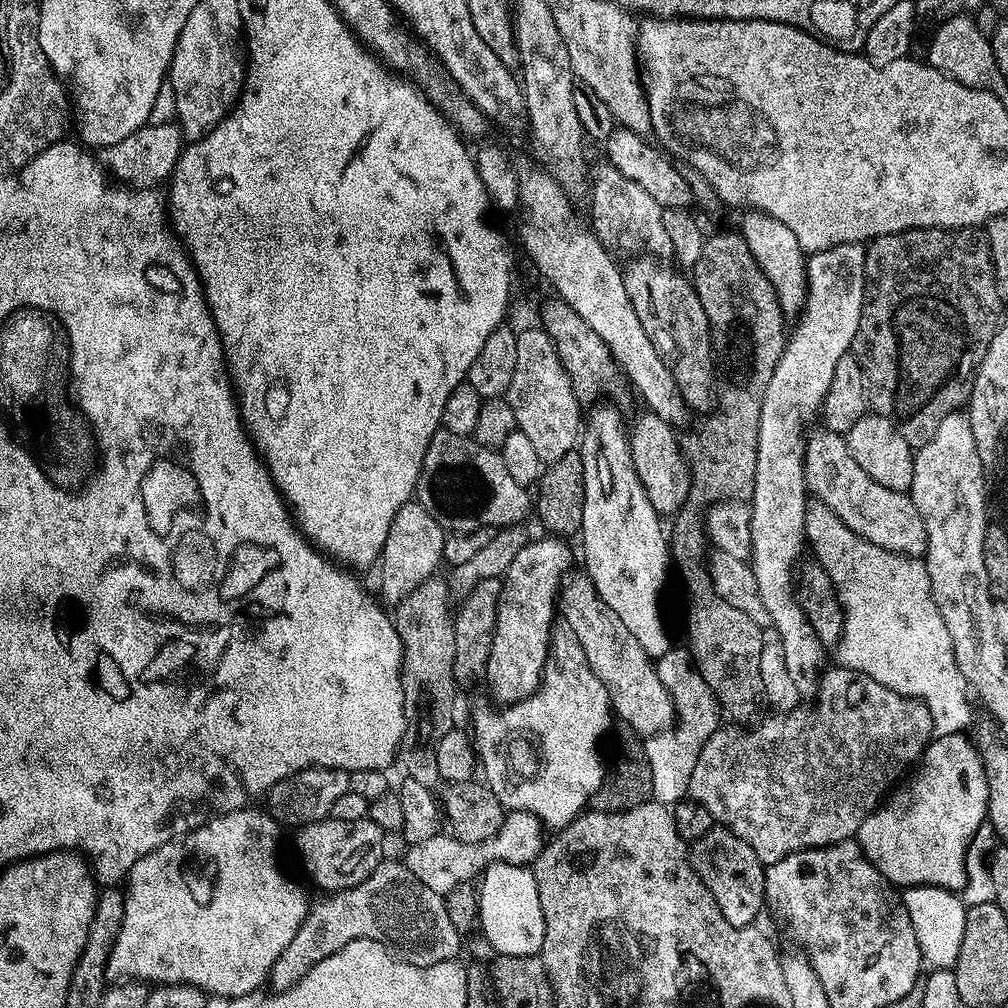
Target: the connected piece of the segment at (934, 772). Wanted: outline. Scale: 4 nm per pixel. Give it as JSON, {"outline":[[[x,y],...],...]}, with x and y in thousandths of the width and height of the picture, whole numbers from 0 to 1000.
{"outline":[[[951,726],[930,729],[904,769],[849,824],[848,832],[857,849],[882,877],[897,883],[913,878],[935,880],[946,886],[955,882],[958,842],[980,808],[978,764],[972,743],[958,730]]]}

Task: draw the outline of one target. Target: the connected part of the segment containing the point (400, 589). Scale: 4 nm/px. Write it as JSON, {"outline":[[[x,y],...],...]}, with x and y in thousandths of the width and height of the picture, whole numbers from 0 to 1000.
{"outline":[[[406,498],[397,503],[387,518],[387,530],[383,530],[383,542],[377,548],[377,587],[375,591],[382,600],[392,601],[423,577],[423,573],[434,570],[440,554],[441,525],[416,498]]]}

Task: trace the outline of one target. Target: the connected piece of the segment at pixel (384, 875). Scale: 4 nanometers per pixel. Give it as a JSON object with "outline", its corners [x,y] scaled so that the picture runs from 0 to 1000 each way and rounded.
{"outline":[[[396,852],[378,853],[367,871],[350,881],[322,888],[320,892],[318,897],[311,896],[307,900],[305,911],[296,919],[296,927],[292,927],[288,938],[272,954],[268,976],[274,984],[290,980],[307,960],[352,933],[373,933],[406,956],[420,960],[455,949],[458,927],[446,915],[446,907],[442,907],[440,889],[427,883],[427,879],[419,879]]]}

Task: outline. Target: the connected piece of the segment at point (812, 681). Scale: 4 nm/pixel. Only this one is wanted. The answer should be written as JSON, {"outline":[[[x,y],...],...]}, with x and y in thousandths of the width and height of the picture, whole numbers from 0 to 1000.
{"outline":[[[850,240],[848,242],[828,242],[825,246],[816,246],[814,250],[807,250],[801,255],[800,261],[802,263],[802,296],[798,303],[797,310],[792,314],[794,322],[790,325],[790,330],[785,330],[784,336],[778,342],[778,349],[774,351],[774,358],[768,367],[768,371],[764,375],[764,379],[758,388],[758,398],[754,401],[754,426],[752,427],[752,435],[750,436],[750,467],[744,477],[744,488],[746,484],[746,494],[744,494],[744,501],[746,503],[746,548],[744,559],[746,561],[746,568],[750,570],[752,577],[752,589],[754,590],[754,597],[756,600],[757,610],[762,611],[764,618],[770,622],[768,627],[769,634],[773,635],[776,641],[776,649],[780,653],[780,665],[784,669],[784,673],[788,673],[788,681],[793,685],[795,691],[802,692],[802,689],[809,688],[812,683],[812,672],[814,670],[815,662],[813,663],[813,654],[816,653],[819,647],[819,640],[813,636],[812,629],[808,629],[808,621],[802,619],[801,613],[798,612],[797,605],[794,604],[794,598],[788,590],[788,561],[791,559],[790,547],[794,544],[794,536],[799,531],[798,523],[798,505],[800,497],[800,485],[798,482],[798,438],[799,434],[794,433],[794,424],[798,421],[798,416],[805,411],[806,405],[813,406],[817,400],[817,392],[819,387],[823,387],[823,375],[827,375],[827,363],[831,363],[831,355],[835,355],[835,351],[839,351],[846,344],[849,336],[849,328],[853,322],[855,315],[855,308],[857,307],[857,295],[859,293],[859,279],[857,276],[857,255],[859,253],[859,246],[856,241]]]}

